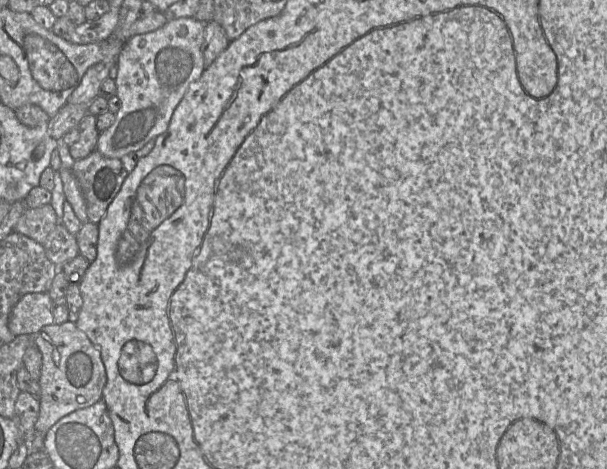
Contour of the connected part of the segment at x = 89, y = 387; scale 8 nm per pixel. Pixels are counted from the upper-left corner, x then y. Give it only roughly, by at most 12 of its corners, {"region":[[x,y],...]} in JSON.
{"region":[[69,320],[34,335],[42,354],[29,453],[61,418],[100,401],[99,349]]}

